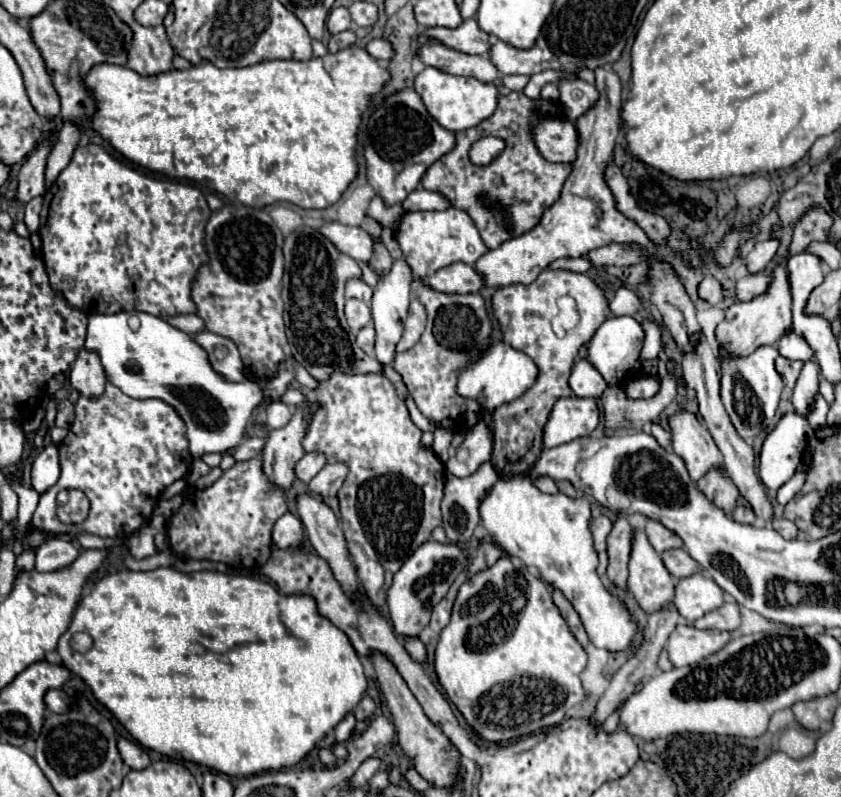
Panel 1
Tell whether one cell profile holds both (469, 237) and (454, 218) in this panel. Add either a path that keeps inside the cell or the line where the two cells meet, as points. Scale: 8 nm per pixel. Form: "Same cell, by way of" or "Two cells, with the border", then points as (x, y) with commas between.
Same cell, by way of (463, 225)

